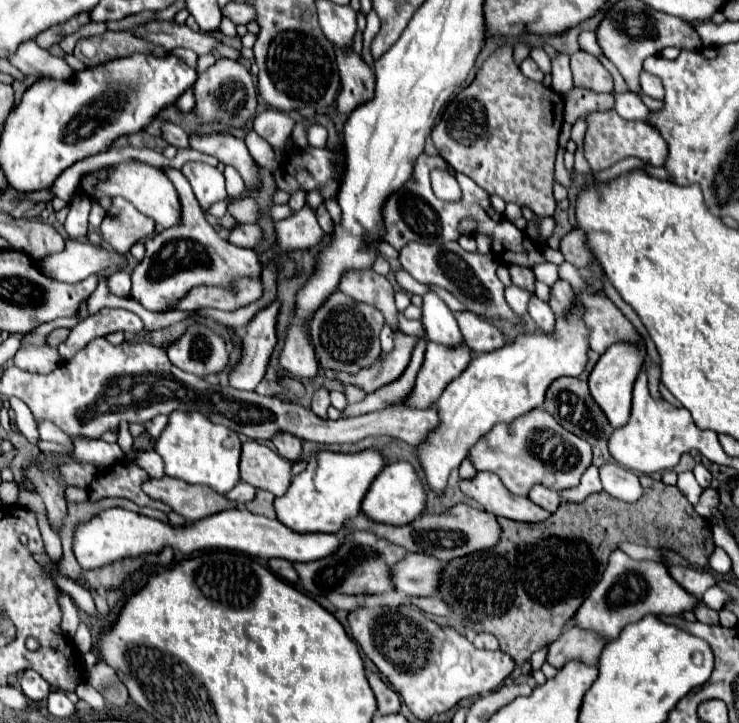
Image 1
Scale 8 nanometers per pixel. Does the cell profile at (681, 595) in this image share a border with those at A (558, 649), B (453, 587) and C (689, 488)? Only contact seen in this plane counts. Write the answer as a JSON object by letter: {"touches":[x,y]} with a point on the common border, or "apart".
{"A":{"touches":[590,630]},"B":{"touches":[594,585]},"C":"apart"}

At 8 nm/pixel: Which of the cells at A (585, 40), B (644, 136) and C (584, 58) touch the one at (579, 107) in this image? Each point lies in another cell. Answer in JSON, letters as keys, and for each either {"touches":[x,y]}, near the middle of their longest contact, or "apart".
{"A":"apart","B":{"touches":[599,111]},"C":{"touches":[591,90]}}

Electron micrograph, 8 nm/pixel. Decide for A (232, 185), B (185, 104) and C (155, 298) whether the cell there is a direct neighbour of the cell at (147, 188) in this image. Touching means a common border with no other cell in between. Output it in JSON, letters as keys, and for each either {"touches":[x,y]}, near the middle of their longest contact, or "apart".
{"A":"apart","B":"apart","C":{"touches":[177,195]}}

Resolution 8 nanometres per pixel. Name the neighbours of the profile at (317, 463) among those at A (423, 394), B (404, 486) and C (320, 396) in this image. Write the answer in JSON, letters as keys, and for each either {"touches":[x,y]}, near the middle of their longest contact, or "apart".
{"A":"apart","B":{"touches":[368,489]},"C":"apart"}

